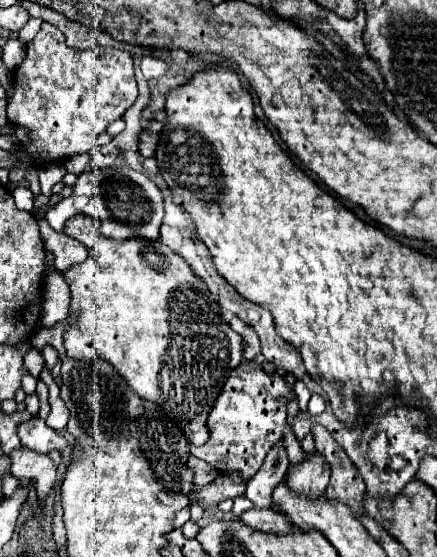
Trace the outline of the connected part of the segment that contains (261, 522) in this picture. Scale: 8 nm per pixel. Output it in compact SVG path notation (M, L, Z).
M252 507L240 515L240 521L250 527L270 531L270 533L278 533L278 531L286 533L286 531L294 529L294 525L290 525L288 519L274 509L254 509Z

